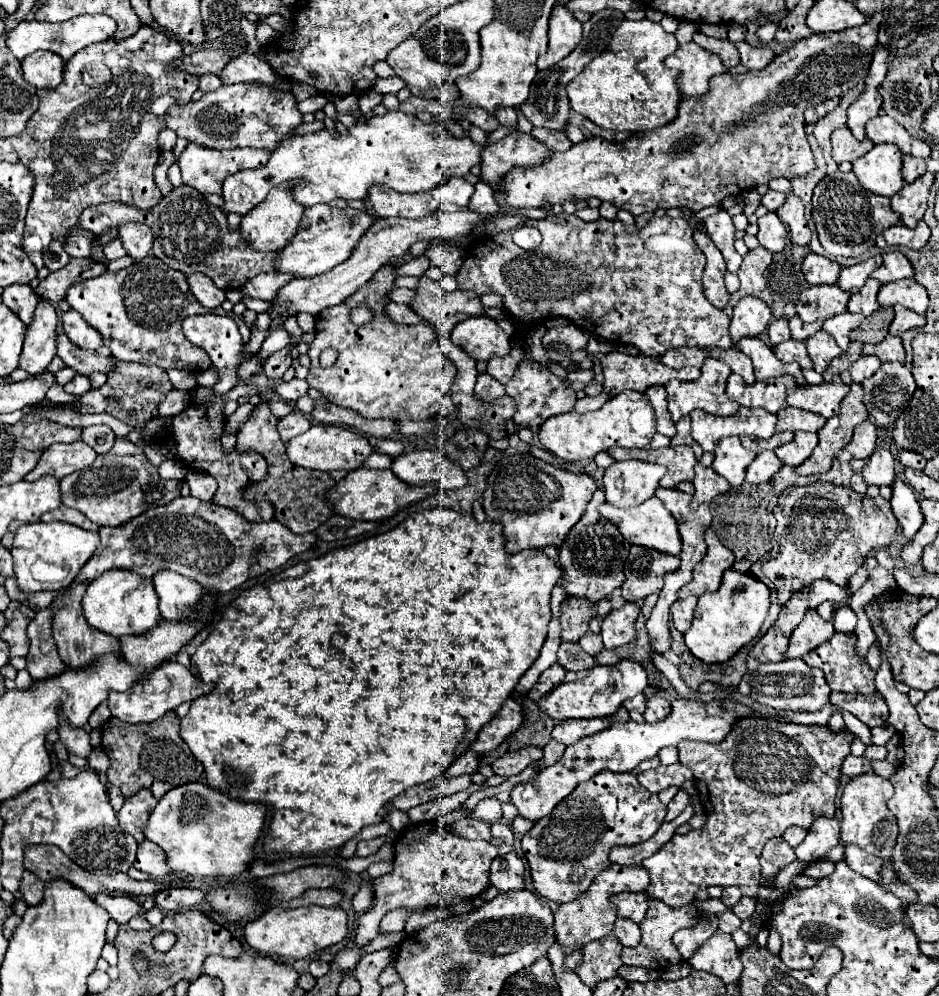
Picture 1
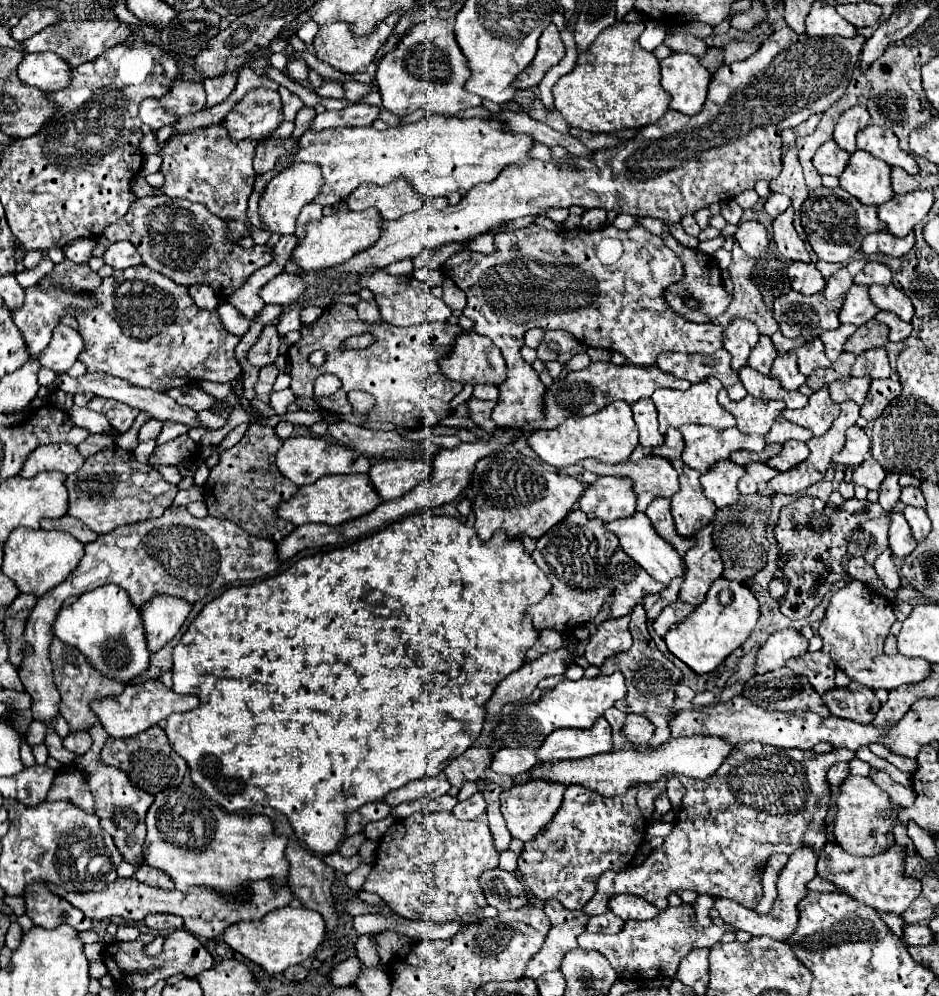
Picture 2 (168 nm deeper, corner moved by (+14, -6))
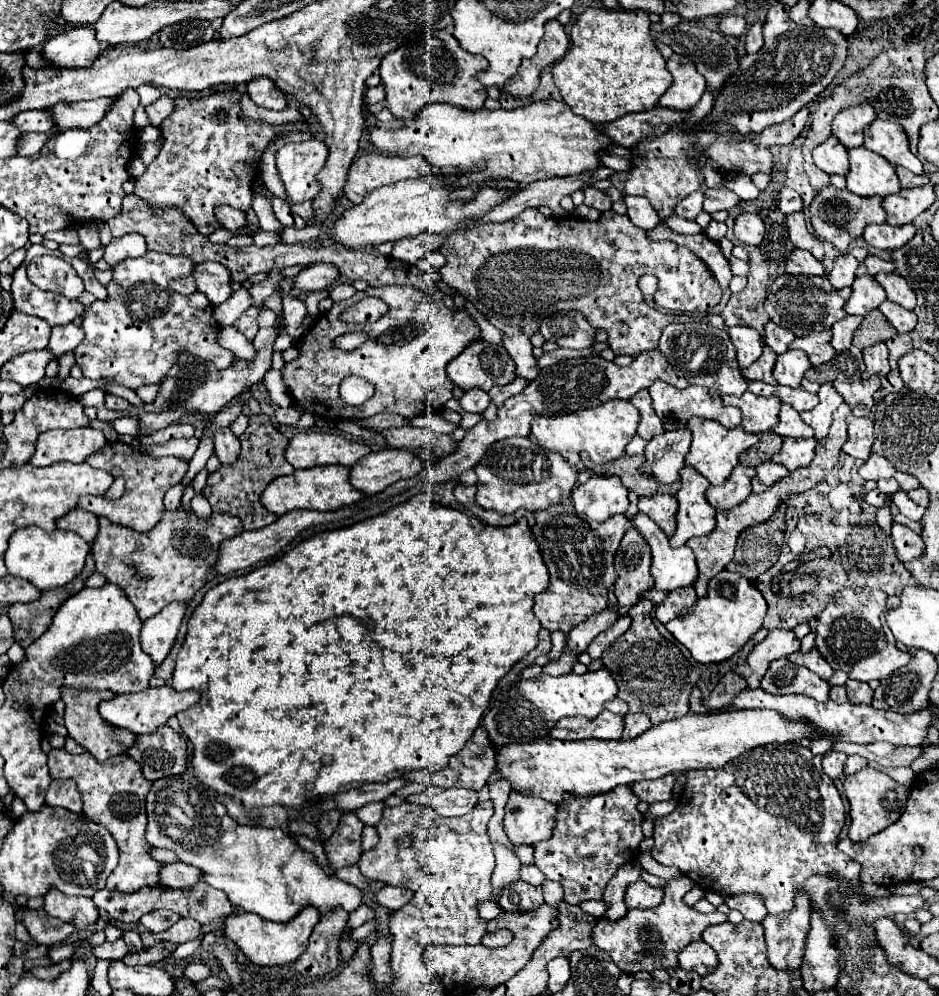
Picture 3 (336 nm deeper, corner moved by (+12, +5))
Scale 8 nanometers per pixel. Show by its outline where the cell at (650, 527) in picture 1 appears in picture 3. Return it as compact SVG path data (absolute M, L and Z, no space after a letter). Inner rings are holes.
M642 513L632 519L632 525L644 535L652 549L650 573L654 577L654 589L674 591L694 585L698 577L698 567L690 547L684 545L672 549L664 531L660 531L660 527L656 527L656 523L652 523L652 519L646 519L646 515Z

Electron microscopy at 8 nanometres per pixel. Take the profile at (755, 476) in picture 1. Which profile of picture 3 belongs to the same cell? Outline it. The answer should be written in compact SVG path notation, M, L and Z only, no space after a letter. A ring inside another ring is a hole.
M766 461L766 463L758 465L756 471L758 471L758 475L752 479L752 493L762 493L768 487L772 487L774 483L778 483L780 479L790 475L790 471L786 467L776 465L772 461Z

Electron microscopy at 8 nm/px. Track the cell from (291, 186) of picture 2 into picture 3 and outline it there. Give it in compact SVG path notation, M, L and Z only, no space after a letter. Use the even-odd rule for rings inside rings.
M316 137L300 143L286 143L276 151L276 167L284 181L288 203L302 203L320 191L314 175L324 167L326 157L328 147Z

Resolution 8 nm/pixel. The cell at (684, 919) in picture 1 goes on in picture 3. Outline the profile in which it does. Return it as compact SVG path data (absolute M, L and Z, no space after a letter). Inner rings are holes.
M678 877L670 879L666 883L664 901L654 909L630 909L622 919L610 921L600 919L594 927L594 945L604 949L612 961L624 971L624 973L638 973L638 971L674 971L678 969L678 953L684 949L684 945L698 941L702 931L708 925L724 923L726 915L720 911L714 913L698 913L696 909L684 905L682 897L694 887L692 879Z

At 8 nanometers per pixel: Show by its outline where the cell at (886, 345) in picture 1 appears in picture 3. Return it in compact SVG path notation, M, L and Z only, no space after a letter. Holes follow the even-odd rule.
M876 343L872 347L866 347L864 351L864 379L872 377L872 375L888 375L890 367L888 367L888 347L884 343Z

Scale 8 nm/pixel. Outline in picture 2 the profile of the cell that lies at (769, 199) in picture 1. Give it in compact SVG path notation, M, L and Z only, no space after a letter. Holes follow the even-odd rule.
M772 192L772 194L766 198L766 202L764 202L764 210L766 210L772 218L776 218L778 214L782 214L788 206L790 206L790 198L786 198L786 196L782 196L782 194L776 194L776 192Z

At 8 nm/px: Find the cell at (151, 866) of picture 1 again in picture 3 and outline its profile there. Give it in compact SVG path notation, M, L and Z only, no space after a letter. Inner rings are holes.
M164 863L160 869L160 877L170 889L188 889L200 883L202 871L198 867L186 865L186 863Z

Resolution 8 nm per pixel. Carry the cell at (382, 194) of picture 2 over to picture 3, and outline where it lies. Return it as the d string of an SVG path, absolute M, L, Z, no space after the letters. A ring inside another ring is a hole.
M378 151L364 153L358 159L354 159L350 165L348 181L344 185L344 195L356 205L362 203L364 197L372 193L376 187L424 175L432 175L430 163L424 159L424 155L398 159L396 155L380 155Z

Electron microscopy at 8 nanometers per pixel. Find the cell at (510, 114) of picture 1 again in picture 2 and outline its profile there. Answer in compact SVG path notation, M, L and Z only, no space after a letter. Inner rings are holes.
M432 18L408 30L408 34L398 42L394 50L384 54L384 58L376 66L376 86L382 96L382 108L390 110L396 116L412 114L414 110L430 110L436 114L456 114L466 108L482 106L482 98L464 90L464 82L470 78L470 70L466 66L466 58L454 38L454 20Z

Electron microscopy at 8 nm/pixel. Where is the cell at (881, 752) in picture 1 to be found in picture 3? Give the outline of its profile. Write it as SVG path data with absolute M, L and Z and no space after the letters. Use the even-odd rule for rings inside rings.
M850 755L850 757L846 759L846 765L844 765L844 775L852 775L852 773L860 771L866 763L868 763L868 761L866 761L864 757L860 757L860 755Z

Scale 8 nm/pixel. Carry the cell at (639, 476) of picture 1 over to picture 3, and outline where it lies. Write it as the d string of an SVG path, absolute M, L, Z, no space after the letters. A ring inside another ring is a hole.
M594 475L572 491L572 503L576 513L604 521L628 509L628 491L616 475Z

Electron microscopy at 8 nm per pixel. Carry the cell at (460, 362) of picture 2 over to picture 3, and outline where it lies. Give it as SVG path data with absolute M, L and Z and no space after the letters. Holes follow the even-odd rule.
M476 341L468 345L452 363L446 367L448 379L462 391L508 385L516 379L514 363L502 345L490 345L486 341Z

